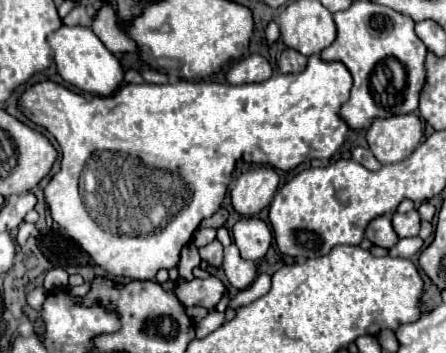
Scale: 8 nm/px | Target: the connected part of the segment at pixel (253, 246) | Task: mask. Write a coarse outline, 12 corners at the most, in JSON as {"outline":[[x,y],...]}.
{"outline":[[241,217],[231,233],[241,257],[263,259],[273,239],[259,217]]}

